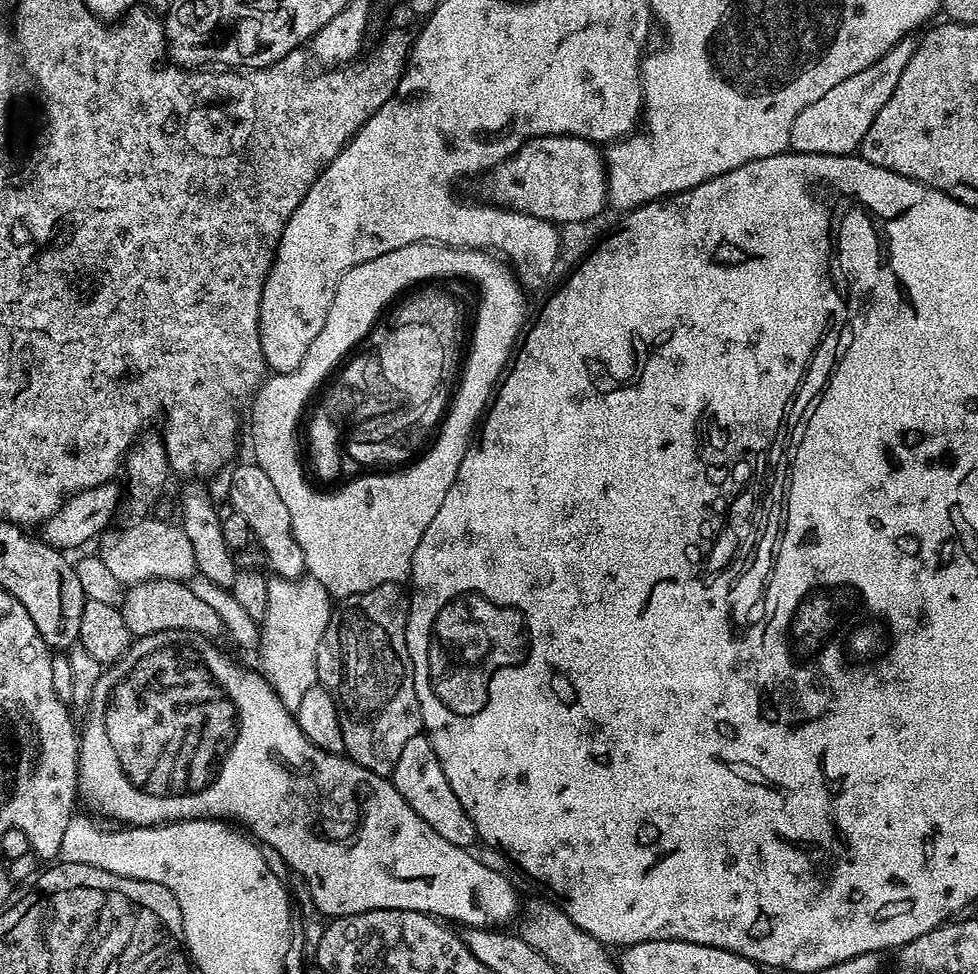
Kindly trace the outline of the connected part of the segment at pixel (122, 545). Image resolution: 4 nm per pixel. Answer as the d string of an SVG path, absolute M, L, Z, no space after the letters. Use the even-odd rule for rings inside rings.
M140 518L129 528L121 530L117 536L108 540L108 545L102 551L102 557L107 569L118 578L118 582L124 586L141 584L147 580L178 580L181 582L191 581L197 575L196 562L194 560L194 546L190 544L190 538L186 538L183 528L179 523L167 524L164 520L152 520L153 518Z

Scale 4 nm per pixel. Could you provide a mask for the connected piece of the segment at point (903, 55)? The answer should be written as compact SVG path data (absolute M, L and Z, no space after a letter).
M915 35L902 37L895 46L886 50L886 54L882 54L882 58L878 58L878 62L866 66L866 70L858 70L858 74L850 74L850 78L838 82L838 86L826 90L818 102L810 102L810 106L794 118L794 126L790 126L789 149L802 154L853 155L862 138L866 138L866 130L870 130L874 118L878 118L882 106L890 102L890 94L894 94L902 70L906 70L910 58L914 58L917 43Z

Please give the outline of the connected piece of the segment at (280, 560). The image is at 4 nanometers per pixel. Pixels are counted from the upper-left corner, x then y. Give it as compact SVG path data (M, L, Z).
M254 462L239 464L231 469L233 481L230 482L229 501L232 511L250 522L250 530L254 530L256 544L264 551L269 566L273 568L271 571L282 578L299 580L305 575L306 569L302 546L298 546L298 538L294 538L294 526L290 526L290 510L286 510L266 470Z

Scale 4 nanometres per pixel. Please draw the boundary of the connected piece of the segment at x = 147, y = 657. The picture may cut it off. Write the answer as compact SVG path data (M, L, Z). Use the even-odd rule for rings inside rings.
M166 630L165 632L159 632L158 634L150 634L149 636L141 636L133 639L130 647L124 652L124 657L121 660L115 660L112 664L107 665L101 671L98 682L94 686L94 694L92 700L86 705L86 712L88 717L84 720L84 728L79 729L78 739L80 741L80 759L78 761L78 792L84 800L93 808L96 812L101 812L104 816L109 816L110 819L116 820L112 822L119 822L124 826L139 826L141 824L170 824L174 820L203 820L205 818L211 818L213 820L222 820L225 822L237 822L241 820L245 824L243 827L247 829L249 833L261 845L266 847L273 847L278 850L279 854L288 864L289 869L293 873L296 872L304 879L304 884L308 887L308 896L312 899L312 904L318 911L324 915L324 918L335 918L338 916L349 916L350 914L362 914L363 912L369 912L375 908L393 908L394 910L410 910L411 912L425 912L427 916L434 916L444 922L451 922L456 926L463 926L464 928L495 928L497 930L503 929L508 926L508 923L512 919L515 921L518 916L518 909L521 907L522 900L516 897L516 888L499 872L496 868L491 868L488 864L483 864L480 860L475 860L471 855L473 854L467 848L459 848L454 846L454 842L446 842L446 838L442 838L442 834L436 833L433 828L426 826L426 822L422 822L422 818L418 818L418 814L414 814L414 810L406 802L406 798L402 798L402 794L398 794L398 790L392 785L391 779L386 776L379 776L374 774L370 770L366 770L362 766L358 766L358 762L349 760L347 755L337 754L334 752L327 752L322 750L318 746L314 746L314 742L310 742L310 738L306 738L306 734L302 734L302 730L298 726L295 715L289 712L286 706L282 706L282 702L278 698L278 694L274 694L274 690L270 686L270 682L266 682L266 678L261 676L259 671L253 670L252 672L248 668L243 668L236 660L231 660L222 649L216 645L207 636L199 636L197 632L187 632L186 630Z

